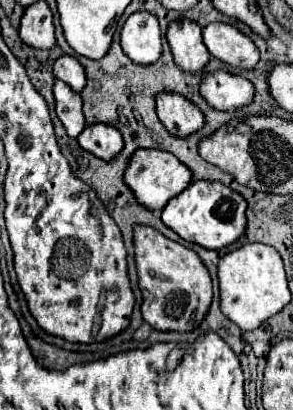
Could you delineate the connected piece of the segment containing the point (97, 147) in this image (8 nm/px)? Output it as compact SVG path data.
M93 123L83 129L83 133L77 137L77 143L93 153L99 159L113 159L121 149L123 149L123 139L121 133L113 125L105 123Z

